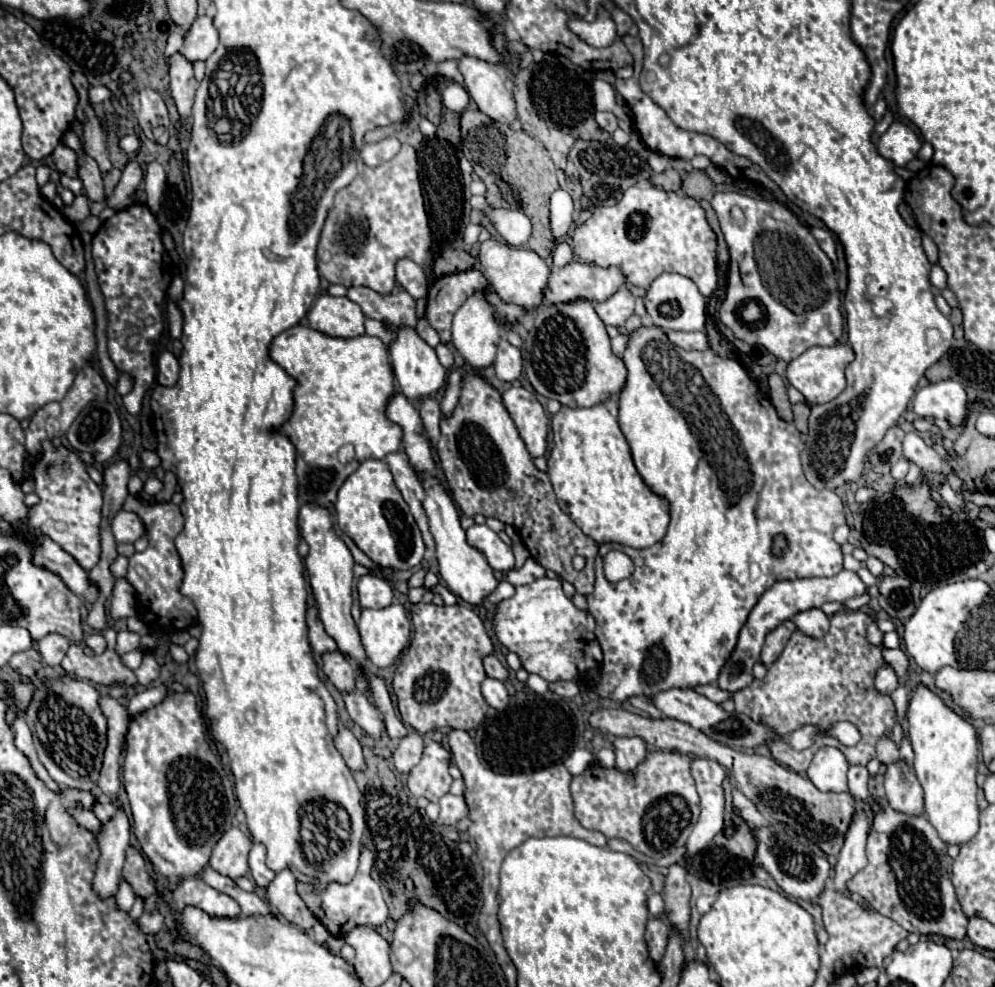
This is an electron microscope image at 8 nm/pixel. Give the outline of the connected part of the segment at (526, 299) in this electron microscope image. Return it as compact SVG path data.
M484 241L480 245L480 265L492 285L492 289L506 301L506 303L516 303L526 309L532 309L540 303L542 299L542 289L546 285L546 279L550 275L550 269L546 261L524 247L510 247L500 241Z

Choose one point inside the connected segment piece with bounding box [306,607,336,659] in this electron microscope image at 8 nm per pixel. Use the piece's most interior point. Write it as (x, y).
(321, 643)

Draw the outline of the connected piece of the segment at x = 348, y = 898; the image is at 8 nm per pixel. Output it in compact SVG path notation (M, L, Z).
M362 847L362 855L360 855L360 867L356 877L348 883L348 885L338 885L338 883L330 883L328 889L320 895L312 893L312 885L306 883L298 883L298 893L304 899L304 903L308 905L308 909L326 925L326 929L332 935L346 935L352 927L358 925L370 925L370 927L378 927L388 919L388 907L384 903L382 897L382 889L380 885L370 877L370 869L372 869L374 857L372 853Z

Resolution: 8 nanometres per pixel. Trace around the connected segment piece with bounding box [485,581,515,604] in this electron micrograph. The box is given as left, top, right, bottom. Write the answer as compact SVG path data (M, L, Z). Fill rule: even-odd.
M500 581L496 590L485 598L485 601L490 602L492 604L498 604L500 601L504 599L508 599L512 597L515 593L515 587L506 582Z

